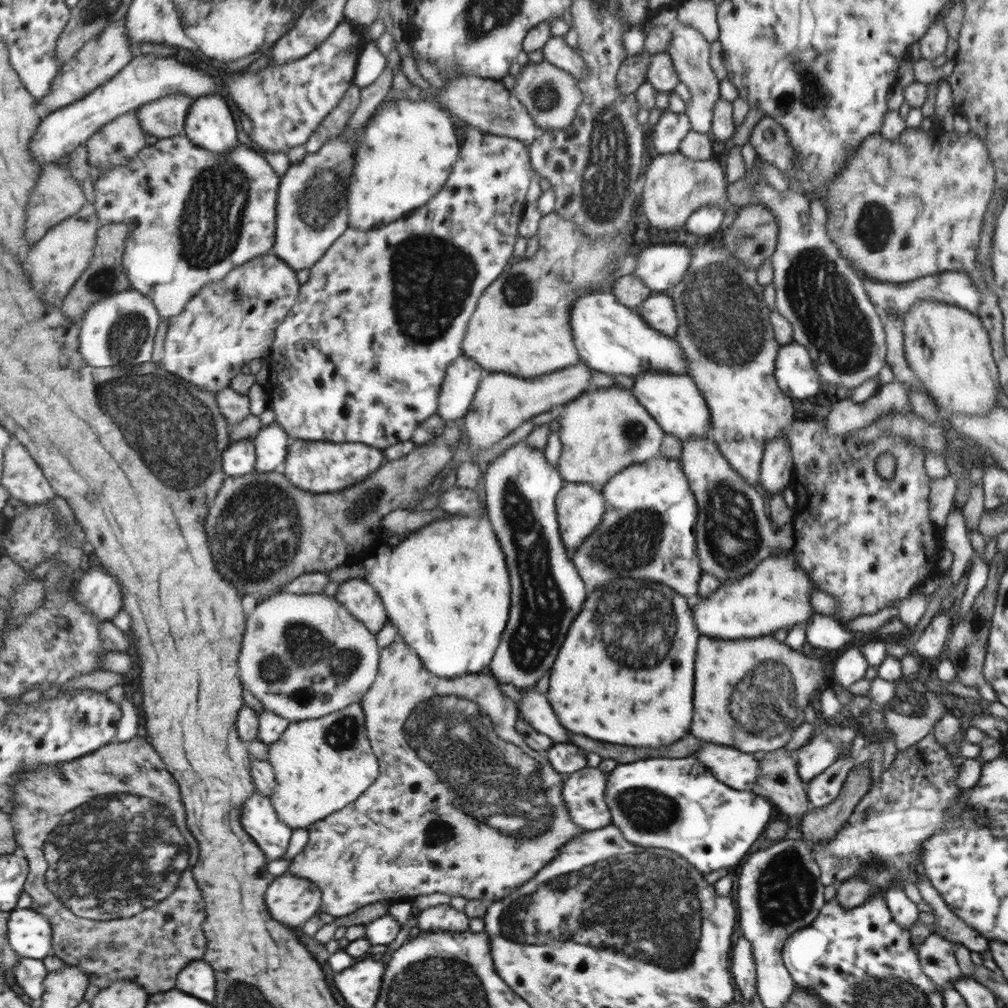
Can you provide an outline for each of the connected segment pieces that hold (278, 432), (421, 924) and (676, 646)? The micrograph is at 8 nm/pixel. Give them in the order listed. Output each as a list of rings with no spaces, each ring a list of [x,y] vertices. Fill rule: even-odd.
[[[277,422],[263,426],[254,439],[257,451],[256,468],[261,472],[281,471],[285,468],[291,438]]]
[[[449,903],[427,907],[419,912],[416,930],[419,932],[433,932],[437,930],[451,930],[463,932],[468,930],[469,918],[461,910],[457,911]]]
[[[617,578],[613,582],[609,582],[603,588],[597,588],[593,592],[589,592],[589,598],[585,598],[585,608],[580,608],[581,616],[577,616],[577,620],[573,620],[573,628],[569,628],[569,636],[564,636],[565,648],[560,647],[559,654],[556,656],[555,662],[552,664],[552,671],[548,677],[548,691],[546,699],[551,705],[552,713],[557,717],[559,724],[565,726],[569,732],[573,734],[583,734],[601,742],[609,742],[609,744],[623,744],[623,746],[641,746],[641,748],[659,748],[665,744],[671,744],[679,738],[685,736],[685,732],[689,730],[689,722],[691,722],[691,686],[693,686],[693,658],[695,658],[695,642],[698,642],[697,626],[693,626],[694,620],[691,620],[690,606],[685,604],[685,598],[675,594],[673,589],[667,588],[665,584],[653,583],[649,580],[629,580],[629,578]],[[645,634],[649,634],[649,644],[645,644]],[[609,636],[627,636],[620,644],[619,637],[610,643]]]

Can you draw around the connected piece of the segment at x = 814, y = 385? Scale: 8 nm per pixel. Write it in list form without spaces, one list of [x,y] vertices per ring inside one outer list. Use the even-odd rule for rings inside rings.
[[[795,342],[780,345],[776,358],[777,384],[794,399],[813,396],[819,388],[813,363],[804,345]]]

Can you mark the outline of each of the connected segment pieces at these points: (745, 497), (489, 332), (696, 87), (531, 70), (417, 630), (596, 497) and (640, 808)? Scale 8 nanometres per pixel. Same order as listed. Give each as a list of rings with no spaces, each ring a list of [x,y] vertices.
[[[688,438],[681,440],[681,443],[682,451],[678,460],[681,462],[681,470],[686,476],[698,508],[694,532],[697,557],[702,572],[711,574],[720,584],[733,582],[733,580],[739,581],[747,577],[747,574],[754,570],[761,560],[769,558],[771,549],[777,547],[788,551],[793,548],[794,523],[787,523],[781,527],[781,542],[773,540],[773,530],[765,518],[761,496],[736,472],[736,469],[731,467],[713,441],[707,438]]]
[[[555,211],[543,215],[539,219],[538,249],[532,257],[533,268],[529,274],[521,274],[529,284],[529,296],[523,304],[519,300],[509,300],[503,294],[503,276],[495,280],[481,294],[481,304],[477,304],[477,312],[473,312],[473,320],[469,320],[469,332],[465,335],[465,355],[471,357],[487,373],[502,372],[514,377],[536,378],[579,362],[578,350],[574,344],[573,332],[568,320],[568,311],[576,298],[584,296],[590,290],[611,291],[613,283],[608,279],[608,272],[614,270],[612,260],[621,254],[627,254],[627,244],[621,235],[611,235],[590,241],[585,233],[569,219],[559,216]]]
[[[675,21],[670,25],[670,28],[671,38],[664,52],[671,60],[678,82],[685,84],[689,95],[691,95],[689,96],[689,104],[685,106],[684,114],[687,115],[691,130],[707,134],[712,121],[711,109],[713,109],[715,101],[719,98],[718,81],[709,66],[710,44],[693,26],[687,26]]]
[[[546,61],[539,64],[528,63],[521,68],[515,84],[509,92],[526,109],[528,116],[531,117],[540,132],[561,130],[568,127],[576,117],[582,94],[578,89],[576,79],[571,74]]]
[[[487,514],[475,515],[475,517],[450,515],[447,518],[443,518],[443,520],[436,520],[424,528],[417,530],[413,535],[404,538],[397,546],[388,546],[383,539],[378,544],[375,555],[365,560],[358,557],[350,561],[350,563],[352,562],[364,567],[366,570],[365,582],[369,582],[371,586],[375,586],[375,590],[380,593],[381,598],[384,600],[389,620],[391,624],[398,629],[399,635],[401,636],[400,638],[406,642],[405,644],[407,644],[407,646],[411,646],[411,649],[417,652],[421,661],[424,662],[424,666],[433,672],[433,674],[445,676],[445,678],[455,678],[455,676],[461,676],[461,674],[475,675],[475,672],[481,672],[481,670],[491,662],[491,656],[493,656],[493,652],[497,649],[501,632],[503,632],[505,622],[508,619],[509,576],[508,570],[505,568],[503,552],[499,547],[495,533],[493,533],[493,528],[490,526]]]
[[[565,481],[565,492],[561,492],[557,504],[561,504],[560,538],[565,540],[564,548],[571,557],[601,524],[606,510],[605,496],[590,484]]]
[[[690,756],[687,758],[647,758],[647,760],[637,760],[637,762],[631,762],[631,764],[621,764],[613,772],[609,772],[609,782],[606,784],[609,784],[609,790],[605,790],[604,797],[611,812],[611,824],[620,829],[625,840],[643,848],[663,848],[675,852],[681,858],[686,859],[701,874],[707,874],[711,870],[719,870],[719,868],[731,868],[731,866],[739,864],[743,860],[743,856],[747,854],[749,846],[753,846],[753,842],[765,830],[765,820],[769,822],[769,818],[771,818],[771,804],[767,804],[761,795],[755,792],[741,792],[737,789],[729,788],[719,778],[713,776],[713,773],[704,764]]]

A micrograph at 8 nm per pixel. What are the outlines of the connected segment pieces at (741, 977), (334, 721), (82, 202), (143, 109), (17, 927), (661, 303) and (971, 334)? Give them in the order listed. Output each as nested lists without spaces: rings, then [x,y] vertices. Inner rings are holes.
[[[738,936],[734,940],[731,952],[731,976],[737,990],[739,1000],[750,1003],[755,994],[755,965],[752,959],[750,944],[745,938]]]
[[[351,703],[343,711],[318,719],[290,723],[283,736],[269,746],[269,760],[275,768],[277,789],[271,796],[273,806],[293,830],[305,828],[340,811],[359,799],[380,778],[380,761],[367,738],[363,704]]]
[[[59,163],[43,166],[39,183],[34,188],[28,204],[28,222],[26,222],[26,234],[24,235],[28,236],[30,245],[34,246],[53,227],[61,224],[70,216],[76,215],[87,203],[83,186],[73,178],[73,174],[69,172],[67,166],[63,168],[63,166],[59,166]]]
[[[178,92],[141,106],[137,112],[141,126],[159,139],[181,135],[185,133],[187,116],[196,99],[186,92]]]
[[[16,908],[11,911],[8,933],[13,950],[23,958],[43,960],[53,954],[52,922],[36,910]]]
[[[650,293],[642,304],[633,311],[644,321],[647,321],[650,327],[657,329],[665,336],[676,336],[677,316],[673,309],[673,300],[667,293]]]
[[[920,300],[916,304],[913,304],[909,308],[909,312],[902,314],[902,337],[903,337],[903,352],[907,363],[907,366],[914,372],[914,375],[920,380],[922,388],[928,392],[928,396],[934,402],[939,412],[941,410],[948,410],[948,412],[954,412],[961,416],[981,416],[986,414],[989,410],[992,410],[997,403],[997,392],[1001,389],[999,381],[999,369],[995,358],[992,356],[991,341],[988,339],[988,331],[984,328],[983,322],[979,320],[979,317],[973,316],[972,313],[965,312],[965,309],[959,308],[955,305],[945,304],[944,302],[937,302],[936,300]]]

